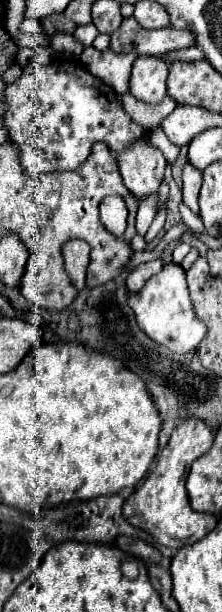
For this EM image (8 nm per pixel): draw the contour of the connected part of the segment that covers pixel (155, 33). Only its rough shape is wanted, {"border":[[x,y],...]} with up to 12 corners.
{"border":[[131,16],[111,34],[113,52],[165,56],[195,44],[191,30],[145,30]]}

